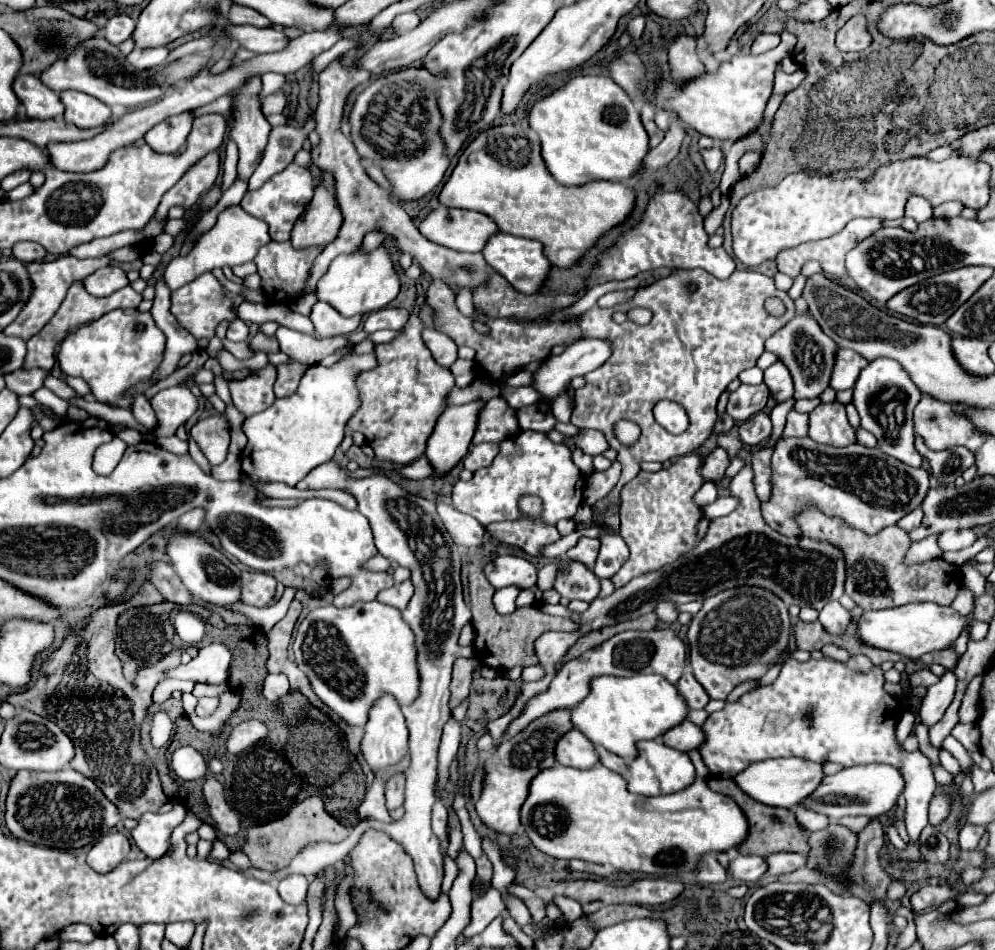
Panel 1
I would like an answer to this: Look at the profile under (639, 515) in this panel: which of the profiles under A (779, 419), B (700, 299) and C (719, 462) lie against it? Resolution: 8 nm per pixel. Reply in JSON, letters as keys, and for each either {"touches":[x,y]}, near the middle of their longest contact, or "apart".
{"A":"apart","B":{"touches":[626,483]},"C":{"touches":[701,470]}}

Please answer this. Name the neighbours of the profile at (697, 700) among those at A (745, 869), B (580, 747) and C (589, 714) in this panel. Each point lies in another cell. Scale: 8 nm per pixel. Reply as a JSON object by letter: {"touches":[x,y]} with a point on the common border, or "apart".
{"A":"apart","B":"apart","C":{"touches":[682,697]}}

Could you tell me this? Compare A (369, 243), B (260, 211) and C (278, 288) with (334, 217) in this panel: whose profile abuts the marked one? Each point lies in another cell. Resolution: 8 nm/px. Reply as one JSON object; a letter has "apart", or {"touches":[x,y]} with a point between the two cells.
{"A":"apart","B":{"touches":[303,209]},"C":{"touches":[304,247]}}

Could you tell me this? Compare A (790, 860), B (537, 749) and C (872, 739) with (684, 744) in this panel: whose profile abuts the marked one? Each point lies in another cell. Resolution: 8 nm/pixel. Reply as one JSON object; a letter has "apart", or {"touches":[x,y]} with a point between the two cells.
{"A":"apart","B":"apart","C":{"touches":[705,737]}}

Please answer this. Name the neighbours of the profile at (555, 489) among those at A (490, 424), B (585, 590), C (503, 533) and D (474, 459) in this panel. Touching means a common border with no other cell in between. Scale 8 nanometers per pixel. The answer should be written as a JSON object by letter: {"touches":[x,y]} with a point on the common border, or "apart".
{"A":{"touches":[510,437]},"B":"apart","C":{"touches":[520,511]},"D":{"touches":[491,461]}}

